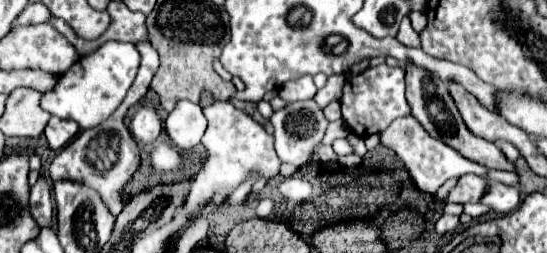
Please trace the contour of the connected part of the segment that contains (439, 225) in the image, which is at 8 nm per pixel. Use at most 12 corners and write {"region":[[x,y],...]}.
{"region":[[448,214],[436,222],[436,232],[440,234],[456,230],[458,216]]}

